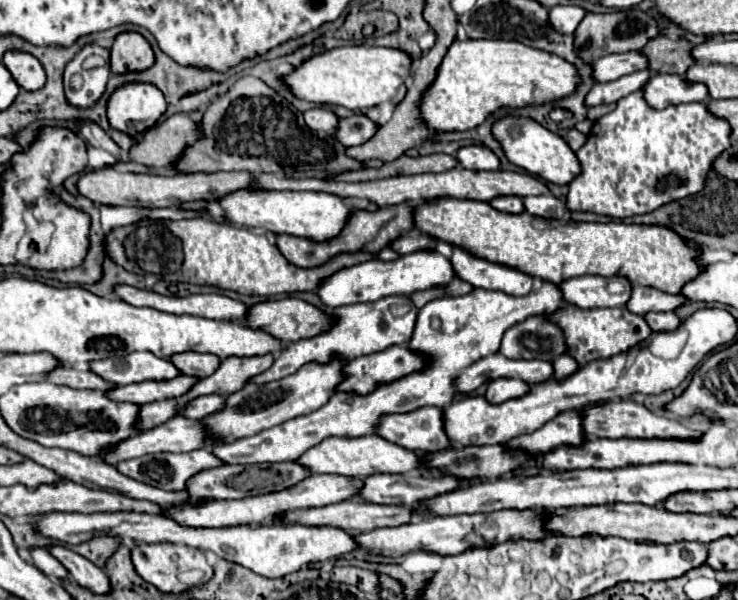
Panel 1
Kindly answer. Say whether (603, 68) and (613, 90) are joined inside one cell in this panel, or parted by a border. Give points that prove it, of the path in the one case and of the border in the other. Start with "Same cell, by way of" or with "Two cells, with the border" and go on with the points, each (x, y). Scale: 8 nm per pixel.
Two cells, with the border (599, 82), (605, 83), (608, 81), (614, 81), (614, 79), (619, 79), (620, 77), (625, 77), (626, 75), (631, 75), (632, 73), (648, 68)

